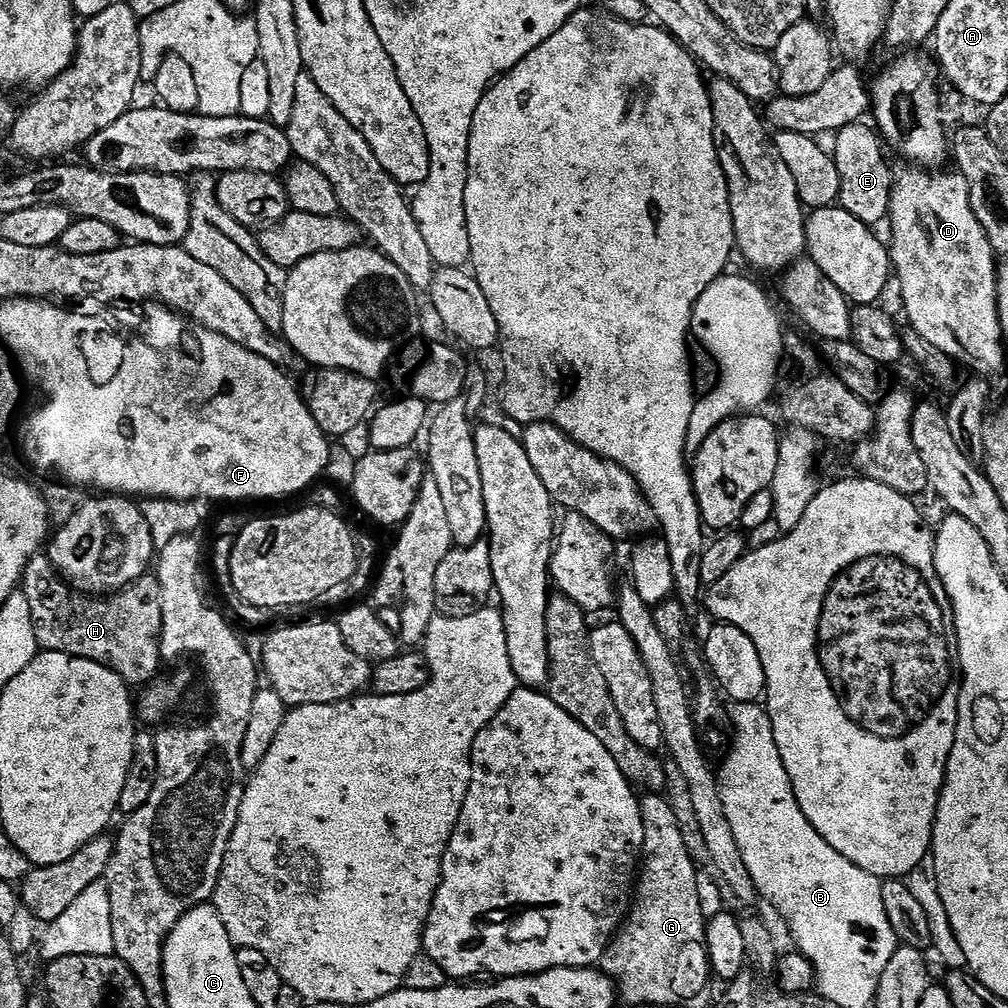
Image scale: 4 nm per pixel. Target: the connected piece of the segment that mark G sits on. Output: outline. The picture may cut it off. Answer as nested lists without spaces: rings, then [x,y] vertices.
[[[648,794],[648,797],[643,797],[642,811],[648,829],[646,844],[650,851],[642,864],[638,891],[634,896],[634,911],[627,917],[611,945],[610,970],[617,981],[624,980],[622,996],[630,1003],[680,1006],[680,998],[686,998],[688,990],[693,1001],[702,992],[694,980],[698,978],[694,974],[694,962],[710,960],[708,920],[702,912],[699,898],[702,876],[700,872],[696,873],[696,864],[692,861],[688,840],[680,829],[675,810],[660,794]]]

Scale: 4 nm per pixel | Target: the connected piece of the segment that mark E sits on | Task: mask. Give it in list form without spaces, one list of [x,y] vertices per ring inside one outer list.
[[[857,122],[835,133],[834,157],[841,176],[839,207],[857,216],[864,224],[876,226],[879,220],[887,221],[890,216],[894,171],[888,165],[888,156],[884,153],[886,144],[881,133],[869,124]]]

